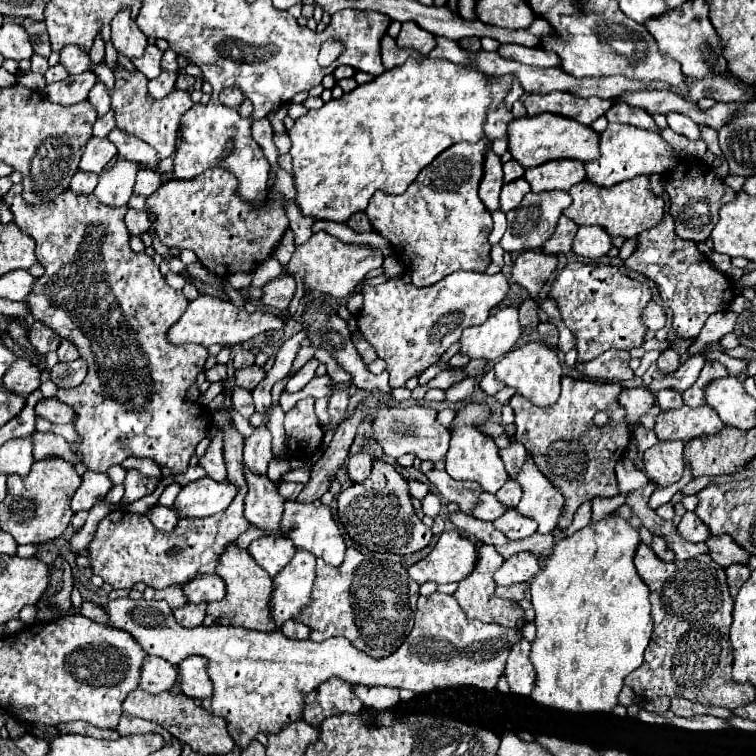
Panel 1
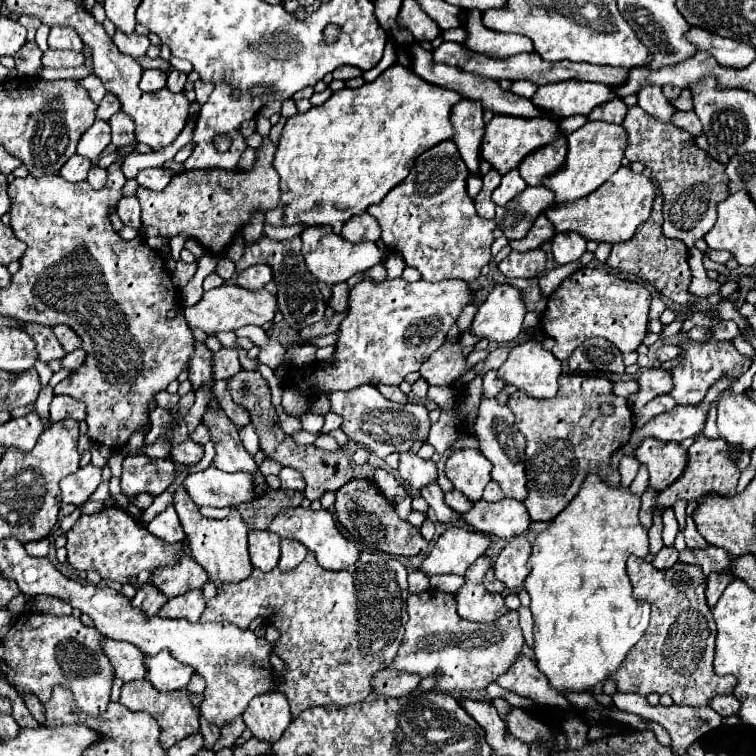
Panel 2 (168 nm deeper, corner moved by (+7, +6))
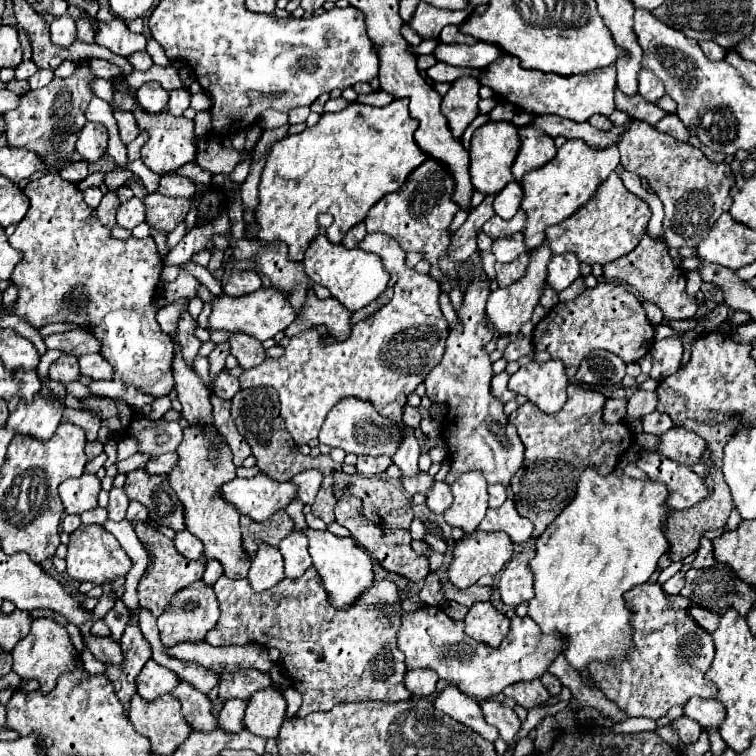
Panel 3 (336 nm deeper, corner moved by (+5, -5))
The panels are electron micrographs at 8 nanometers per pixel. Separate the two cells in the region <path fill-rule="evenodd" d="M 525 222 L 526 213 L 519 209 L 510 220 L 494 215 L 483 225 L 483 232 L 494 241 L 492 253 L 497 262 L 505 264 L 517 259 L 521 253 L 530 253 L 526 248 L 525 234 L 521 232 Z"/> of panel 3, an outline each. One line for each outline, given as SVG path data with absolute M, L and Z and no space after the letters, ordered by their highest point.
M518 210L510 220L502 220L500 216L494 215L491 220L483 225L483 232L490 236L492 240L499 240L513 236L521 232L526 222L526 213L523 210Z
M522 232L513 234L510 237L494 240L492 246L492 253L497 258L497 262L503 264L517 259L521 256L521 253L530 253L529 249L526 248L525 234Z

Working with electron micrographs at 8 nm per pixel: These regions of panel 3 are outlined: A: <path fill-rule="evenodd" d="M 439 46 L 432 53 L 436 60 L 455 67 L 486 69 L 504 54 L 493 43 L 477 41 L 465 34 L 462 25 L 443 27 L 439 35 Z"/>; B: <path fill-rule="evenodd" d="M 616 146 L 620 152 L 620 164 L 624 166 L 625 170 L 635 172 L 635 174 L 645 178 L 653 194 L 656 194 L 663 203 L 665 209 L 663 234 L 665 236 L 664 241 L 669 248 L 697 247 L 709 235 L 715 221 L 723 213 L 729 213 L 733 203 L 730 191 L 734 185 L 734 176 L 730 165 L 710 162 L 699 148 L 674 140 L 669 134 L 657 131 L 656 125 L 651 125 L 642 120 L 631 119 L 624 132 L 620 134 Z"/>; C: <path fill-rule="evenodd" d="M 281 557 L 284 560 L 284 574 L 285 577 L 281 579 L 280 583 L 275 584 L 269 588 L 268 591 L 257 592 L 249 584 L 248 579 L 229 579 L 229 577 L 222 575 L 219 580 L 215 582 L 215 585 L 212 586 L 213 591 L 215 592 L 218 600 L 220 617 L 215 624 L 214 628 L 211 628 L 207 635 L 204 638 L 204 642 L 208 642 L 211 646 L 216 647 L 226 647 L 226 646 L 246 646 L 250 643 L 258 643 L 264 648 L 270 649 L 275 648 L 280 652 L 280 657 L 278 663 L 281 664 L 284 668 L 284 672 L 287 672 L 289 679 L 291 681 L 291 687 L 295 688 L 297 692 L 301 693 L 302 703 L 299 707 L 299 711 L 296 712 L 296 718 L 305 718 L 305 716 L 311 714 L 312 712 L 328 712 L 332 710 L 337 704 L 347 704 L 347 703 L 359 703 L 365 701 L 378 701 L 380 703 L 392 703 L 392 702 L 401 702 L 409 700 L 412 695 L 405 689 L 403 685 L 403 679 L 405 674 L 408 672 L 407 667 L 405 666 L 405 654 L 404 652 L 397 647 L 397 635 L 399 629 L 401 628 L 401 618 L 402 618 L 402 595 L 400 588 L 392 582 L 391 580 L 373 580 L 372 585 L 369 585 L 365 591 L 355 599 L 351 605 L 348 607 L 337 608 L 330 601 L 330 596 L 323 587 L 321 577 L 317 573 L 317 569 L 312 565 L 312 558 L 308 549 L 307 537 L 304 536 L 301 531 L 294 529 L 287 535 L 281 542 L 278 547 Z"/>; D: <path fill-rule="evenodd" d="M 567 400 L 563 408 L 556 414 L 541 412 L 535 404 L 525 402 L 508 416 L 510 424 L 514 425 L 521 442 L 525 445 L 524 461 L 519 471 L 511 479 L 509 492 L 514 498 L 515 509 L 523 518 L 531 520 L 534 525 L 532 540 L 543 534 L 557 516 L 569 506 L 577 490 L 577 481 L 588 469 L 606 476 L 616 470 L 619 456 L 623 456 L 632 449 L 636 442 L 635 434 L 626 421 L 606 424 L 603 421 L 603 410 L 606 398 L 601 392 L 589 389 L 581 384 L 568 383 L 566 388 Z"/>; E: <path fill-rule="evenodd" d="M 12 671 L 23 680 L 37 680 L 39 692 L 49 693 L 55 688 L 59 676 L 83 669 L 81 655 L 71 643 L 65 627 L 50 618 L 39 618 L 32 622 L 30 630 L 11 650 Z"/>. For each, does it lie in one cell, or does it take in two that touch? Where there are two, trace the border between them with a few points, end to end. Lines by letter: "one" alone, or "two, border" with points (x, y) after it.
A: two, border (477, 42), (470, 45), (440, 43)
B: one
C: two, border (311, 564), (297, 577), (285, 577)
D: one
E: one

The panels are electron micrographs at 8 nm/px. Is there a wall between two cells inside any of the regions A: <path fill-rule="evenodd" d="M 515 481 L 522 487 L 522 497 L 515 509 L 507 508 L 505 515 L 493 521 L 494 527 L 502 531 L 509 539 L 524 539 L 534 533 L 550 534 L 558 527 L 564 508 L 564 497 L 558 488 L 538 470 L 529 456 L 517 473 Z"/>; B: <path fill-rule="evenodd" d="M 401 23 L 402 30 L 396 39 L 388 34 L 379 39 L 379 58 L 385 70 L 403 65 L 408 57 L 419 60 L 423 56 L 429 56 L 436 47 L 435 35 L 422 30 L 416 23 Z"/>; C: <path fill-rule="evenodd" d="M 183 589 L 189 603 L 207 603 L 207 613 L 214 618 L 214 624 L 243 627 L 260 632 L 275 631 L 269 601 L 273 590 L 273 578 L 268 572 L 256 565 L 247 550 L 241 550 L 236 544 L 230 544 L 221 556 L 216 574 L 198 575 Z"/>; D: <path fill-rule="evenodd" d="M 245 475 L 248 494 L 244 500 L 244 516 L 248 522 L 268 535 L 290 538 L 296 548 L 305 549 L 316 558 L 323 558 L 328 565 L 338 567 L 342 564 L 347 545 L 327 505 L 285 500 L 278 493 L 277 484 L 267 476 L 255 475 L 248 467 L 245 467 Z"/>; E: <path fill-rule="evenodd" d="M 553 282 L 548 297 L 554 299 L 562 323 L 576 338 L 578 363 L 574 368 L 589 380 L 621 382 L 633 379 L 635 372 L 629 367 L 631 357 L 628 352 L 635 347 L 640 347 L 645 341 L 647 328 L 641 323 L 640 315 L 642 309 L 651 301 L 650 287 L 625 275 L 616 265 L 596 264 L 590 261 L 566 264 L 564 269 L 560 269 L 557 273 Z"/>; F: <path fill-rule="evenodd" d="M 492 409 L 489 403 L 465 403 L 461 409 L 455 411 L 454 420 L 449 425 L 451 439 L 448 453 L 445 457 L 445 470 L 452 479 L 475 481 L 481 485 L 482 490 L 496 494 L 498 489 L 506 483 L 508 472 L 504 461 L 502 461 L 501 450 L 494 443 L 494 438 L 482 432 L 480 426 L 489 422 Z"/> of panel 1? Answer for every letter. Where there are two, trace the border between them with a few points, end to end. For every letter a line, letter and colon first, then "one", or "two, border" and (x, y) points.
A: two, border (515, 509), (530, 518), (537, 525), (537, 531)
B: two, border (395, 39), (395, 43), (399, 47), (410, 48), (422, 56)
C: two, border (216, 574), (223, 580), (225, 595), (220, 600), (210, 601), (207, 604)
D: two, border (285, 500), (282, 503), (283, 510), (280, 526), (289, 537)
E: two, border (628, 351), (609, 348), (590, 360), (578, 362)
F: one

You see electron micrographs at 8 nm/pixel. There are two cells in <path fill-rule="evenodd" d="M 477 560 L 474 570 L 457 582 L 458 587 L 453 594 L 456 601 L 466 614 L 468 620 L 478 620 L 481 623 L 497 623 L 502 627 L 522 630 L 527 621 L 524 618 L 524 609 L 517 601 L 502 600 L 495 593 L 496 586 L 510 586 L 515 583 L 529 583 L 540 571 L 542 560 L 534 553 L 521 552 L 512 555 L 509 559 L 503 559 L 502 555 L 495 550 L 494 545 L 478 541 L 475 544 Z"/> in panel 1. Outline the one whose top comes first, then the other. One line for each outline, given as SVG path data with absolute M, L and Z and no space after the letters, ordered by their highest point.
M478 541L475 544L475 548L477 560L474 570L466 578L462 579L462 581L457 582L458 587L453 596L458 601L460 607L462 607L468 620L474 619L481 623L497 623L498 625L502 625L502 627L522 630L527 623L524 618L524 609L520 607L517 601L502 600L495 593L496 583L493 576L494 573L500 570L505 559L495 550L492 544Z
M521 552L504 560L502 567L494 573L496 586L510 586L515 583L529 583L540 571L542 560L534 553Z

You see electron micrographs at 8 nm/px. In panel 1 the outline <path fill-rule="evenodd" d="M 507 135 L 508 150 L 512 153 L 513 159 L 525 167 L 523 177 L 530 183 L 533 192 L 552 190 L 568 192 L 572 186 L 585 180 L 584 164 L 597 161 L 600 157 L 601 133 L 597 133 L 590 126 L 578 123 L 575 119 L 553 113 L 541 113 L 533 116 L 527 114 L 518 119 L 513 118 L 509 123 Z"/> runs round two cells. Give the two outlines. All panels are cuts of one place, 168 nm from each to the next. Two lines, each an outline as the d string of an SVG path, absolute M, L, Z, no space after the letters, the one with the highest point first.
M553 113L533 116L527 114L518 119L513 118L509 123L507 135L511 156L525 168L537 167L558 159L574 159L586 163L597 161L600 157L601 133L597 133L590 126L578 123L575 119Z
M558 159L525 168L523 177L530 183L531 191L567 191L585 180L585 163L574 159Z

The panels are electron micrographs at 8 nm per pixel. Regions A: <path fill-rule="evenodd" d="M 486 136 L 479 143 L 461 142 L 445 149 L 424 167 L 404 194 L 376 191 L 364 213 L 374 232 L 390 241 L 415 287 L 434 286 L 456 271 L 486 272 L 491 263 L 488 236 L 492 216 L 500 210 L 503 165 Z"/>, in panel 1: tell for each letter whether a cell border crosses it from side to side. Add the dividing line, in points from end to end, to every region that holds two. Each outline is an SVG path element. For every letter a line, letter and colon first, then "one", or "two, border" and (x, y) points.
A: two, border (489, 147), (484, 159), (484, 174), (481, 177), (478, 195), (481, 203), (490, 213)

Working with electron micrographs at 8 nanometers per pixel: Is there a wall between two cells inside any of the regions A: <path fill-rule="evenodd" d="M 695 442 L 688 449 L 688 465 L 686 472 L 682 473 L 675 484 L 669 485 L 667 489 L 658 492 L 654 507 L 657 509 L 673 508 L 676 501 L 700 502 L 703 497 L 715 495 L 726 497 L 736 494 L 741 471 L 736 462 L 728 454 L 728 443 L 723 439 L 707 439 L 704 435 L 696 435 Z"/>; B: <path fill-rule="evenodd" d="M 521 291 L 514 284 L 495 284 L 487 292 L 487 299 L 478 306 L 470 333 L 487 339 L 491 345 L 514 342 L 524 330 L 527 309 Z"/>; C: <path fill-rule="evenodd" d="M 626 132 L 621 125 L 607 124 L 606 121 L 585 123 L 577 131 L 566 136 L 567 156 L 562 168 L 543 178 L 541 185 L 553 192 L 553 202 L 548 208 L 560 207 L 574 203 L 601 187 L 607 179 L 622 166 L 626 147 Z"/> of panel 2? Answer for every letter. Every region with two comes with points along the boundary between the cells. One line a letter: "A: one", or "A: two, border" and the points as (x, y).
A: one
B: one
C: one

